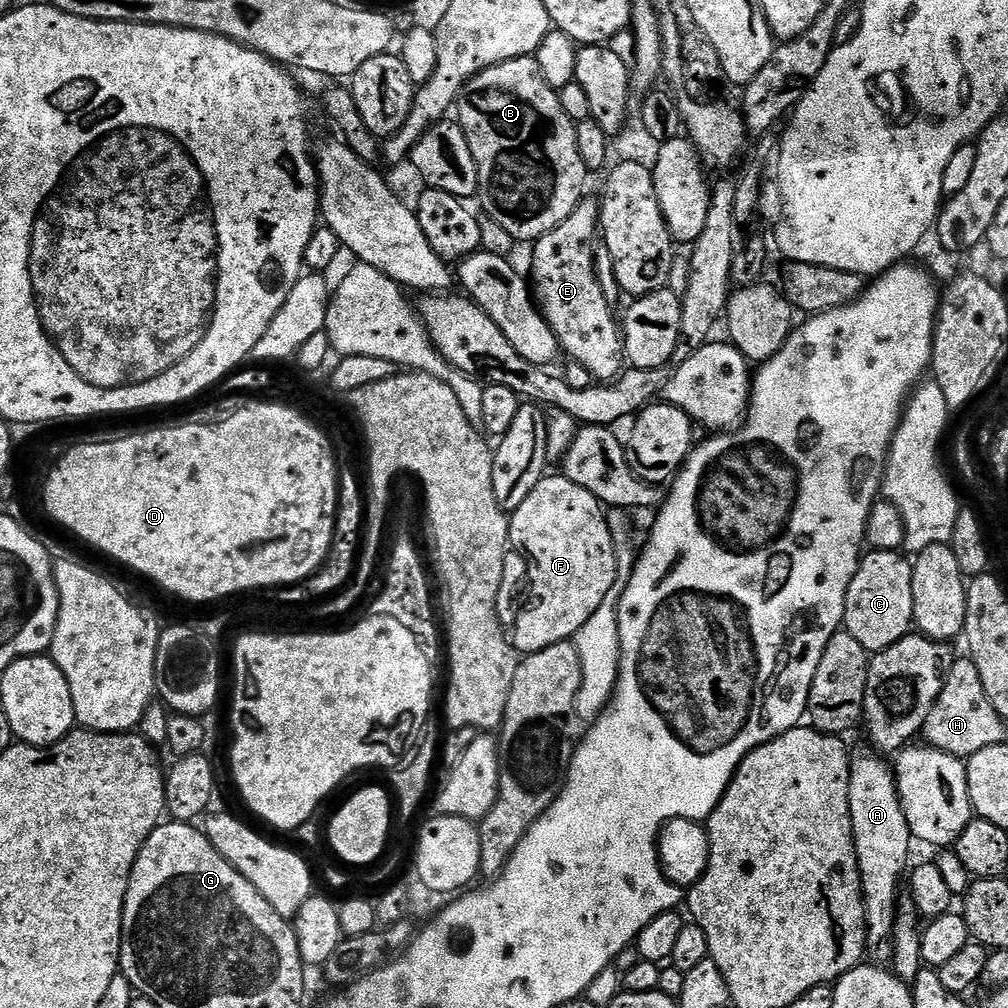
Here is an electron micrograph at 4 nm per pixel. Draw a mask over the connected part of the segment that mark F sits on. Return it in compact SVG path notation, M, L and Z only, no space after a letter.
M563 474L545 475L544 479L530 490L526 502L510 514L508 542L528 559L528 601L516 616L516 625L510 628L513 648L521 654L541 652L546 646L554 646L563 640L571 641L577 630L586 626L590 614L602 606L606 594L614 586L616 577L615 546L607 528L605 509L600 500L570 482Z

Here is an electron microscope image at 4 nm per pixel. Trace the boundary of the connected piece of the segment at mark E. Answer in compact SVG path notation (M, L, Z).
M585 198L572 211L570 218L554 230L550 230L541 240L535 241L532 252L532 276L530 275L530 292L535 299L541 315L554 330L558 338L563 355L568 360L578 362L586 366L586 370L592 375L593 381L611 382L619 377L626 364L624 355L624 338L621 325L612 317L614 308L606 304L605 295L599 285L593 260L593 245L598 236L600 226L600 200Z

